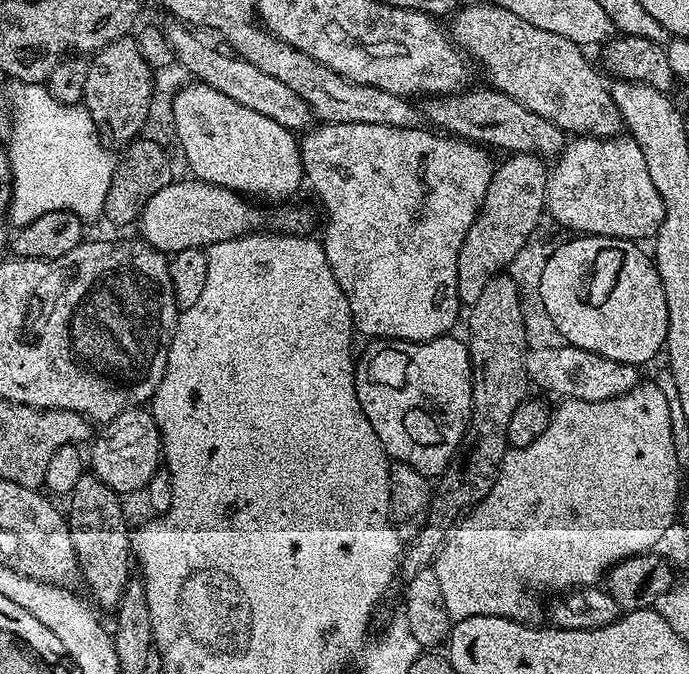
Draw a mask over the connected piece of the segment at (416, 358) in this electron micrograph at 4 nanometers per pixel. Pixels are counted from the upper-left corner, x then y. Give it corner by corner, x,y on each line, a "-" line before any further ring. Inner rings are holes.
449,334
422,340
416,346
375,345
357,361
357,398
363,403
362,411
371,416
384,451
393,461
414,466
429,478
439,477
448,469
472,413
468,344
454,337

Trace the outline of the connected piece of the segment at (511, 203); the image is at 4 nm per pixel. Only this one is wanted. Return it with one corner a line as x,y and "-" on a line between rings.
517,152
507,158
509,160
504,160
501,164
499,161
495,165
490,178
490,186
486,190
486,198
472,223
474,226
478,226
478,236
482,236
482,246
486,246
494,254
492,262
498,262
498,267
501,270
507,267
509,260
510,262
515,261
520,256
518,254
527,246
528,239
535,234
536,228
541,227
542,223
539,220
540,205
544,201
550,175
549,165
535,152

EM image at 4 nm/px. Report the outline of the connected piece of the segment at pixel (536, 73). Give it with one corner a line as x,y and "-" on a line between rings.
465,3
451,13
450,20
452,20
452,28
450,27
452,43
465,57
473,56
484,67
484,72
488,75
488,84
496,91
504,92
510,98
514,98
515,102
536,109
537,114
554,123
566,134
608,137
621,131
623,127
621,114
609,85
604,84
587,58
580,56
582,48
576,43
560,34
552,34
548,30
530,25
525,19
519,18
516,10
511,7
503,8
500,4

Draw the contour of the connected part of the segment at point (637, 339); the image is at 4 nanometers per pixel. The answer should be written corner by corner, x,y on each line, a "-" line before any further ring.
587,234
571,238
572,240
560,245
547,258
538,278
538,296
540,302
545,312
548,313
548,318
552,321
553,326
556,328
562,327
561,339
565,343
573,343
576,349
595,352
598,348
606,348
604,358
614,358
616,356
648,356
653,361
665,347
669,322
666,296
664,296
664,288
655,261
647,253
645,255
641,249
643,247
635,241
614,239
612,236
589,236

